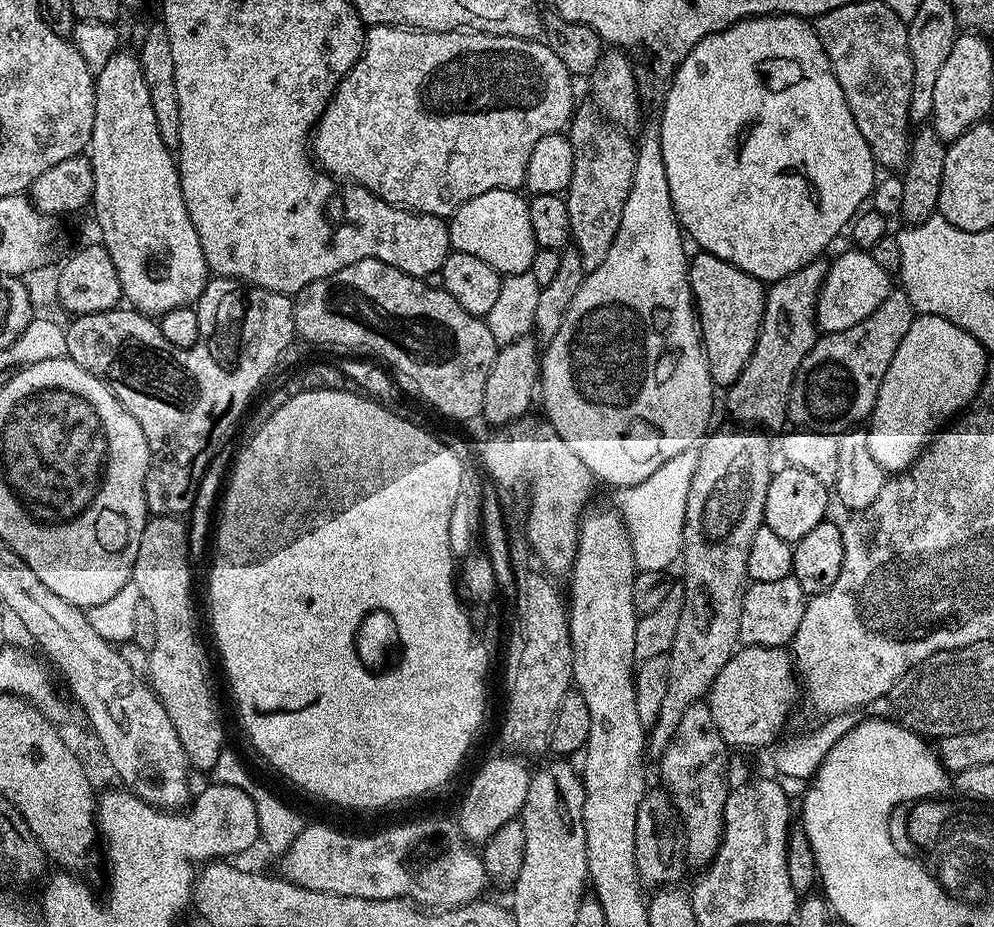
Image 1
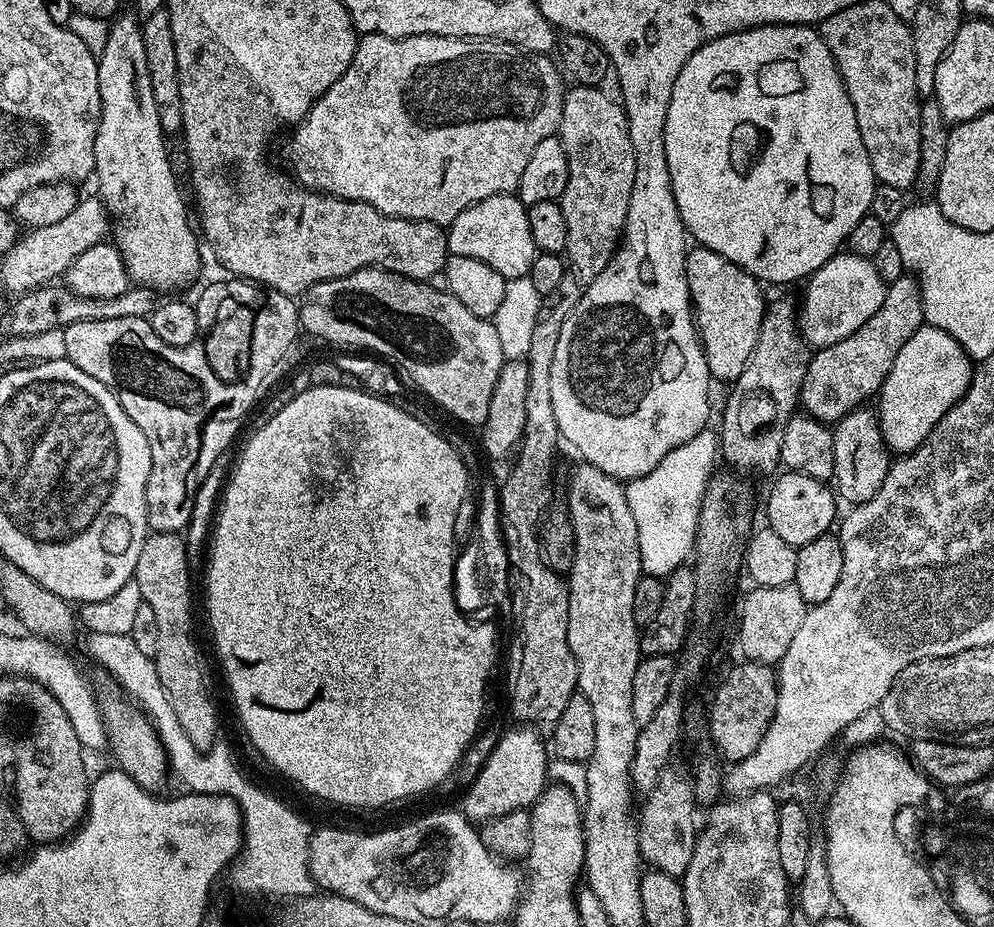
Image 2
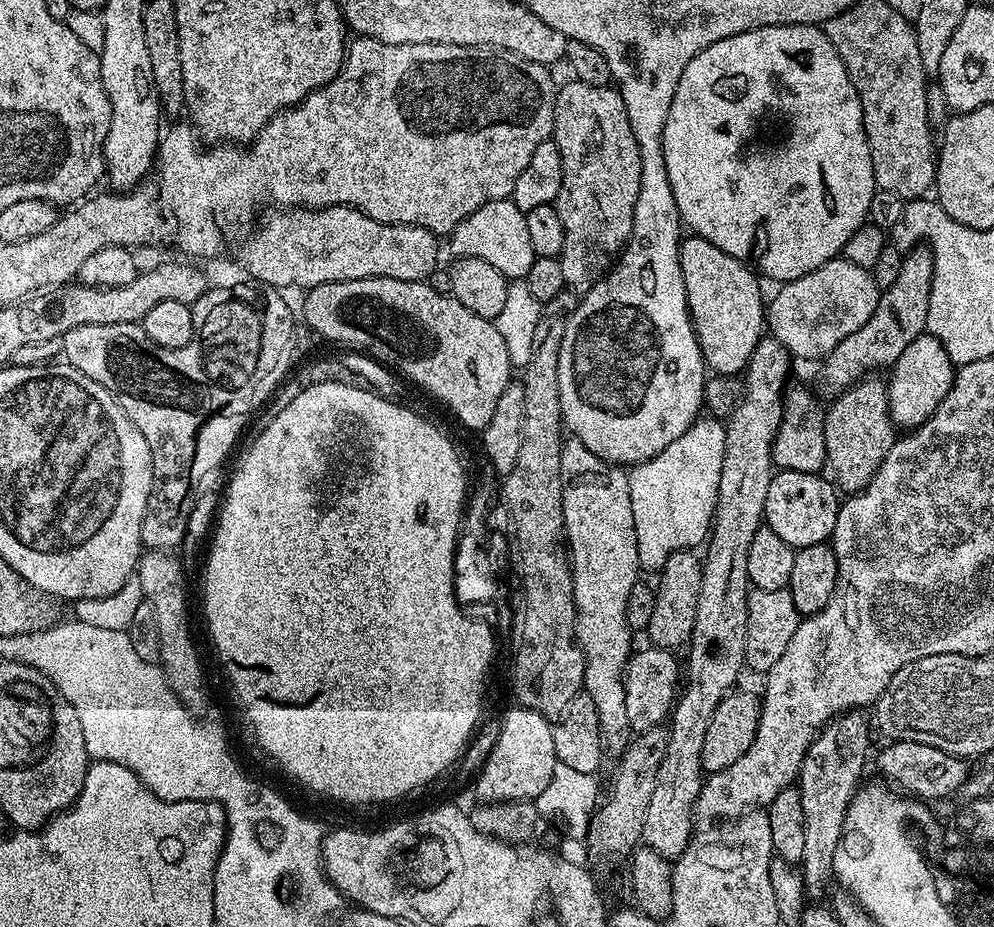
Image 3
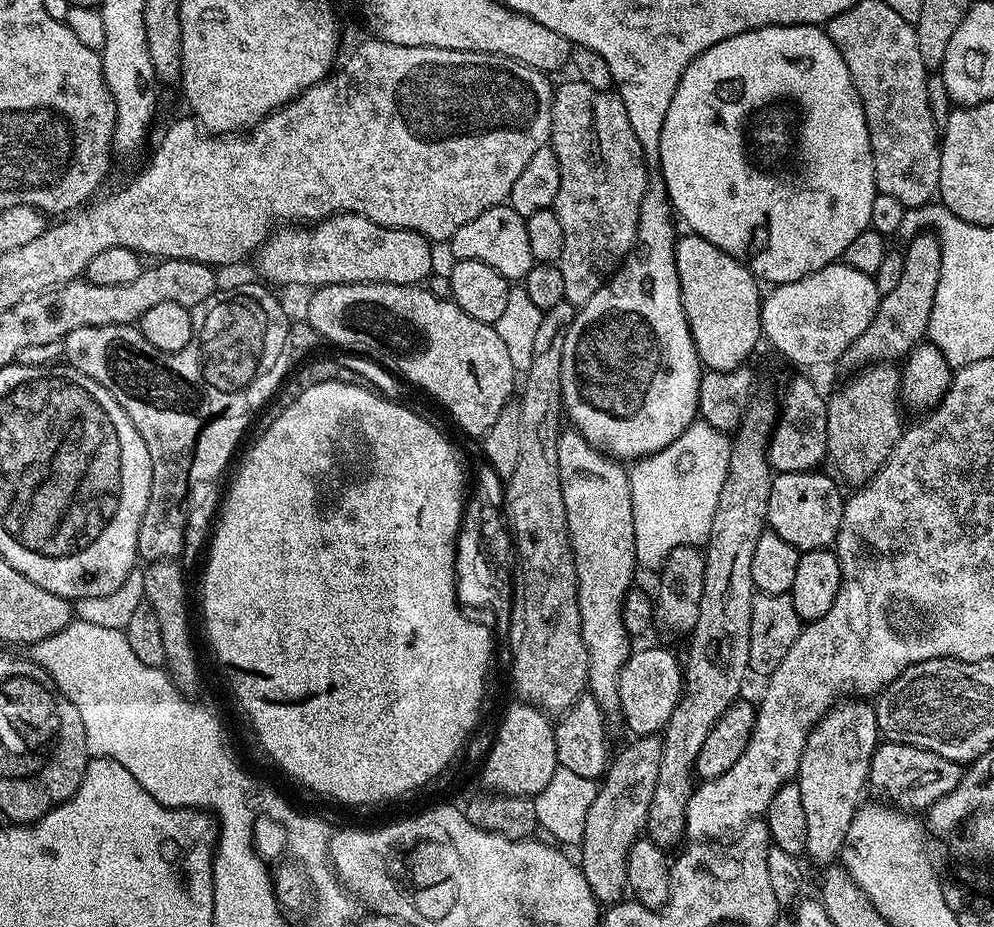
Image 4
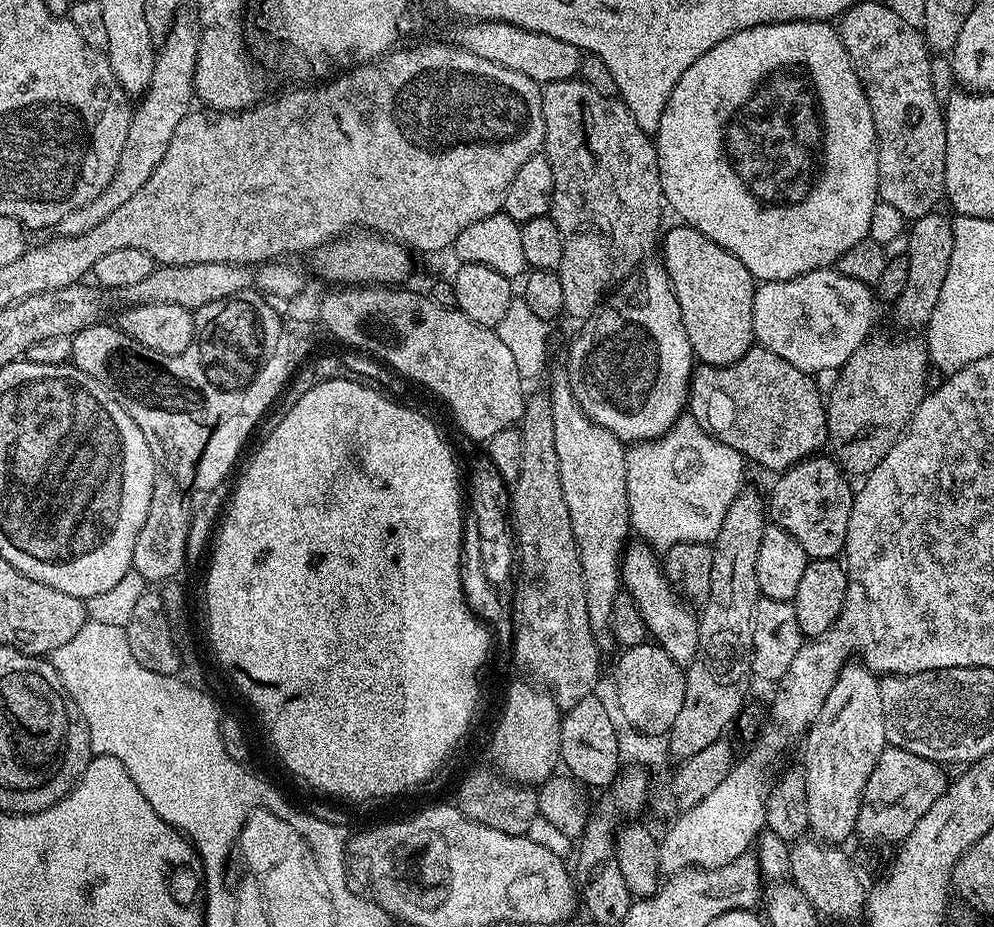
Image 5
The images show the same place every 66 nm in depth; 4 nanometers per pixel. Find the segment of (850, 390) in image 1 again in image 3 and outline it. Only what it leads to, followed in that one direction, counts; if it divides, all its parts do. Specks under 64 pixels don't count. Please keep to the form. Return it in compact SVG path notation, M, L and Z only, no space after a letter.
M917 246L904 252L902 274L894 286L883 289L880 301L876 304L876 313L868 319L850 338L844 338L836 349L824 357L824 384L832 394L840 394L851 388L859 380L869 375L871 368L891 369L898 358L902 358L902 350L914 342L914 338L925 335L930 310L930 286L934 278L934 262L932 250L927 246Z

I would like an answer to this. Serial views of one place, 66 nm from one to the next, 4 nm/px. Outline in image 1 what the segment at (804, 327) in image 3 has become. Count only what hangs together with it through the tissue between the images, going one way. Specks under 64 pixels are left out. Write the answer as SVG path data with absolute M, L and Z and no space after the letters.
M851 251L842 253L828 265L828 274L816 303L816 327L821 333L841 332L850 330L850 326L858 326L858 322L870 318L870 314L874 314L894 291L893 277L874 262L871 251Z

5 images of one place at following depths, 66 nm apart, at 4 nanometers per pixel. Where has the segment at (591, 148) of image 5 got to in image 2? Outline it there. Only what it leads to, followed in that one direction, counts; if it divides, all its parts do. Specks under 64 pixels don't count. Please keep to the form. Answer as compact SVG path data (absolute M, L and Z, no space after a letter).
M576 84L569 87L564 93L562 118L560 119L560 127L558 129L558 135L562 146L566 150L566 158L570 166L570 174L566 178L566 190L560 195L558 201L562 214L566 218L566 246L564 247L564 252L566 253L566 264L570 269L571 275L575 276L581 285L584 286L594 278L598 278L598 274L602 274L602 270L606 270L610 258L616 253L616 249L619 248L624 234L624 227L626 226L626 214L630 210L630 194L634 191L634 146L630 146L628 119L624 113L624 106L619 99L611 100L602 89L603 87L591 84Z

